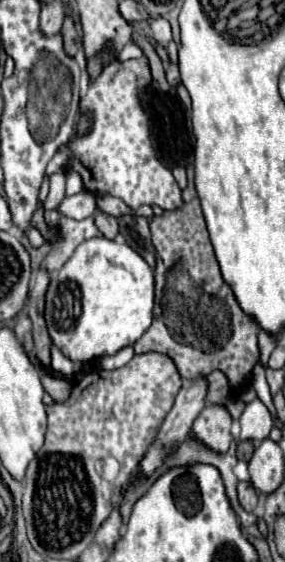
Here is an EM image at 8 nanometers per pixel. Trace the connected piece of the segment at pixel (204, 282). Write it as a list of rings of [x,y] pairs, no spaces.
[[[195,197],[177,211],[165,211],[163,217],[153,217],[149,225],[159,257],[155,269],[155,309],[153,325],[135,343],[135,353],[155,351],[167,355],[183,379],[207,377],[217,369],[225,373],[231,395],[237,397],[249,385],[251,371],[259,363],[259,327],[239,309],[235,295],[219,273],[199,199]]]

